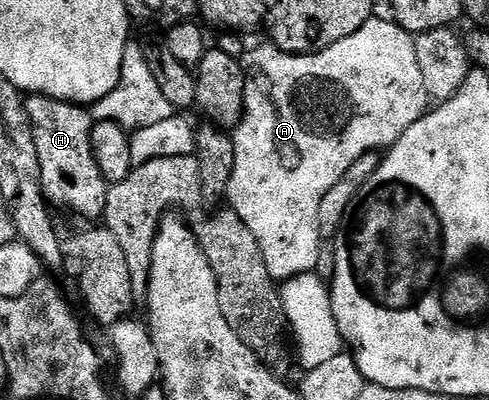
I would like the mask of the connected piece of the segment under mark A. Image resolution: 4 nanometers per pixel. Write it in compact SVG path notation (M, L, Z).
M373 16L365 24L361 24L361 28L357 28L357 32L353 32L353 36L345 36L345 40L337 40L337 44L325 48L319 54L286 54L283 50L277 49L275 45L266 44L267 46L259 46L256 50L248 49L241 59L243 75L245 75L243 118L233 131L235 163L233 164L233 180L227 189L227 198L230 209L235 211L236 216L245 224L245 228L249 228L249 232L253 232L253 236L257 236L261 256L265 256L265 268L269 268L269 276L276 280L291 278L285 284L280 285L282 310L288 327L294 329L293 332L297 338L298 361L300 358L303 370L307 372L332 360L345 348L344 340L340 336L340 329L337 328L336 318L333 316L330 287L324 282L324 279L322 282L317 275L310 272L319 262L319 245L321 245L317 228L317 208L321 208L321 200L325 196L325 192L329 192L329 188L333 188L333 184L337 184L337 180L341 180L341 176L345 176L345 172L349 172L349 168L353 168L353 164L357 164L357 160L361 160L361 156L383 152L394 147L397 139L418 118L422 118L429 109L425 80L421 80L421 68L417 65L415 38L409 32L402 30L395 21L379 17Z

